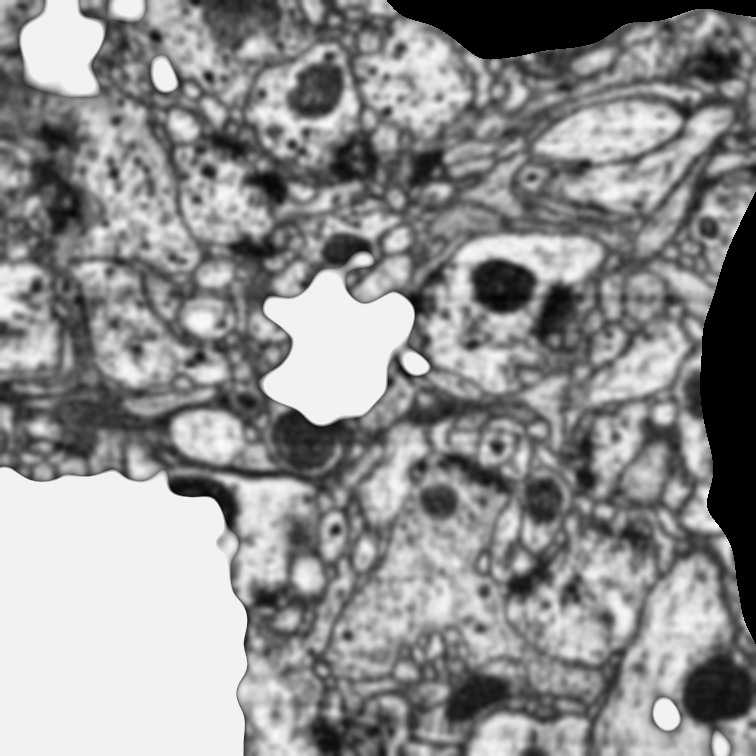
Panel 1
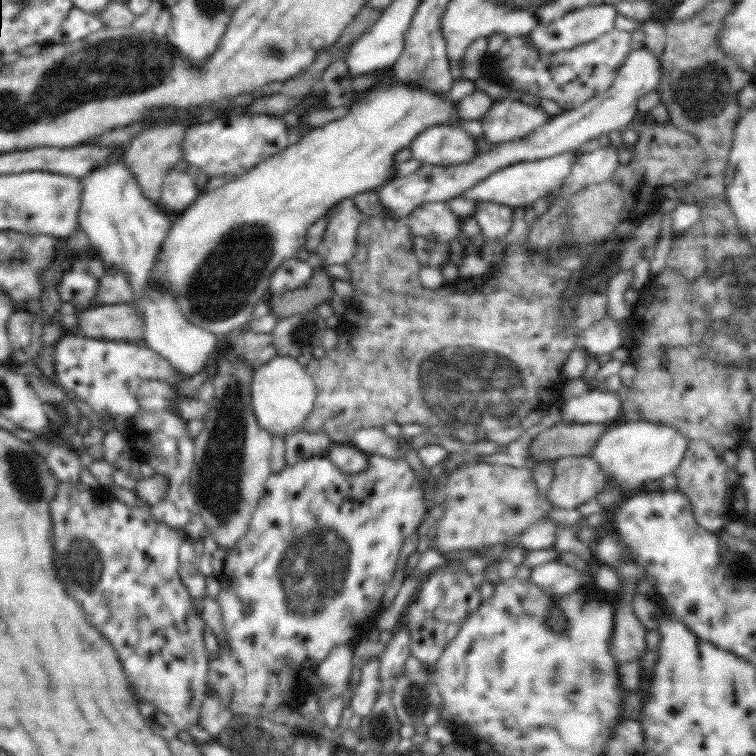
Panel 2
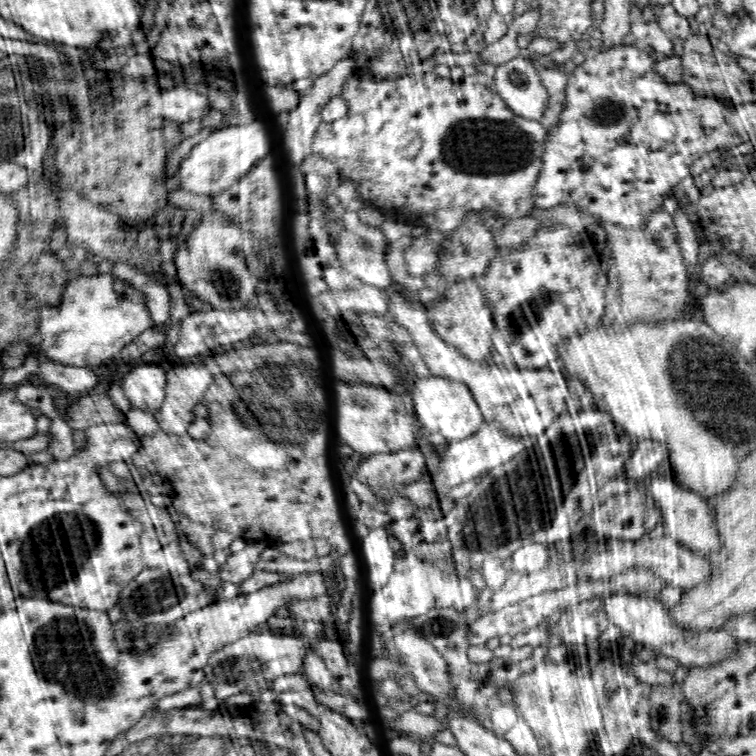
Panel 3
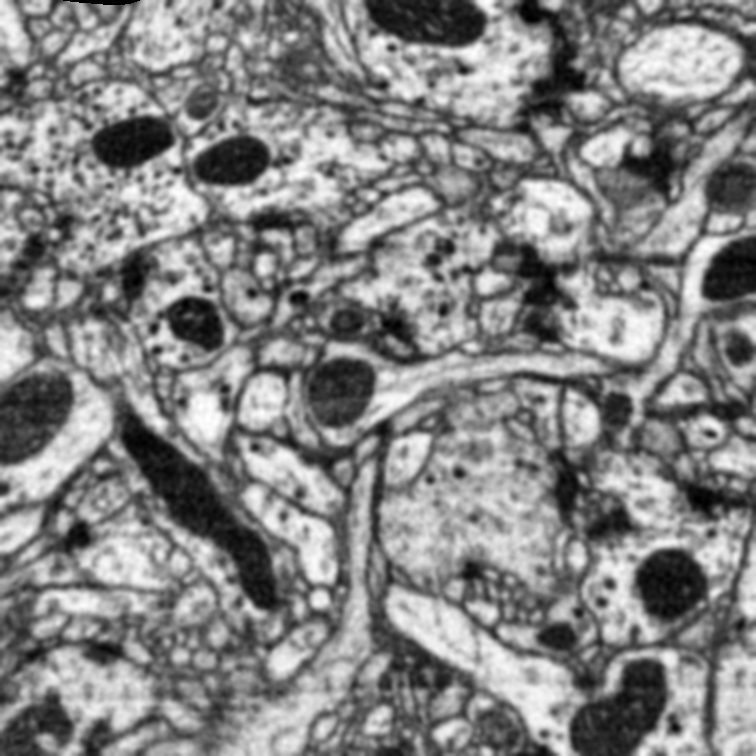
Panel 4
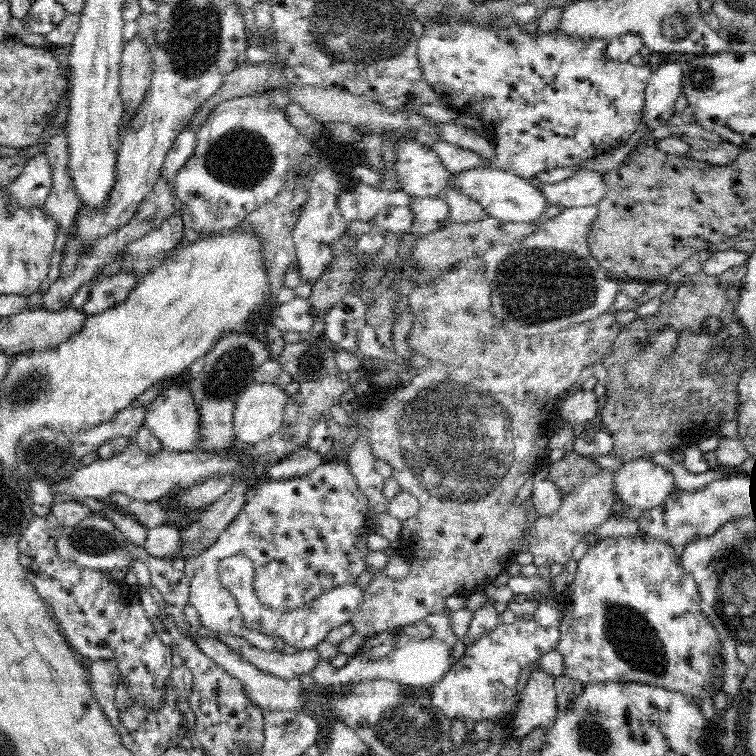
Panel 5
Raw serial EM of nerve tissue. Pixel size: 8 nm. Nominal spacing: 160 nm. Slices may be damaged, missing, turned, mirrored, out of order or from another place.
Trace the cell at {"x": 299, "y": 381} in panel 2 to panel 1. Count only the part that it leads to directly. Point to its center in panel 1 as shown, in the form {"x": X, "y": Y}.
{"x": 209, "y": 436}

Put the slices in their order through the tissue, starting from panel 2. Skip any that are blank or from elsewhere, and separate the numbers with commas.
2, 5, 3, 4, 1

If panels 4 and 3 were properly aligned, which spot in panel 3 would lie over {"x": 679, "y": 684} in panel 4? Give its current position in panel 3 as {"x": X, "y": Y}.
{"x": 23, "y": 635}

